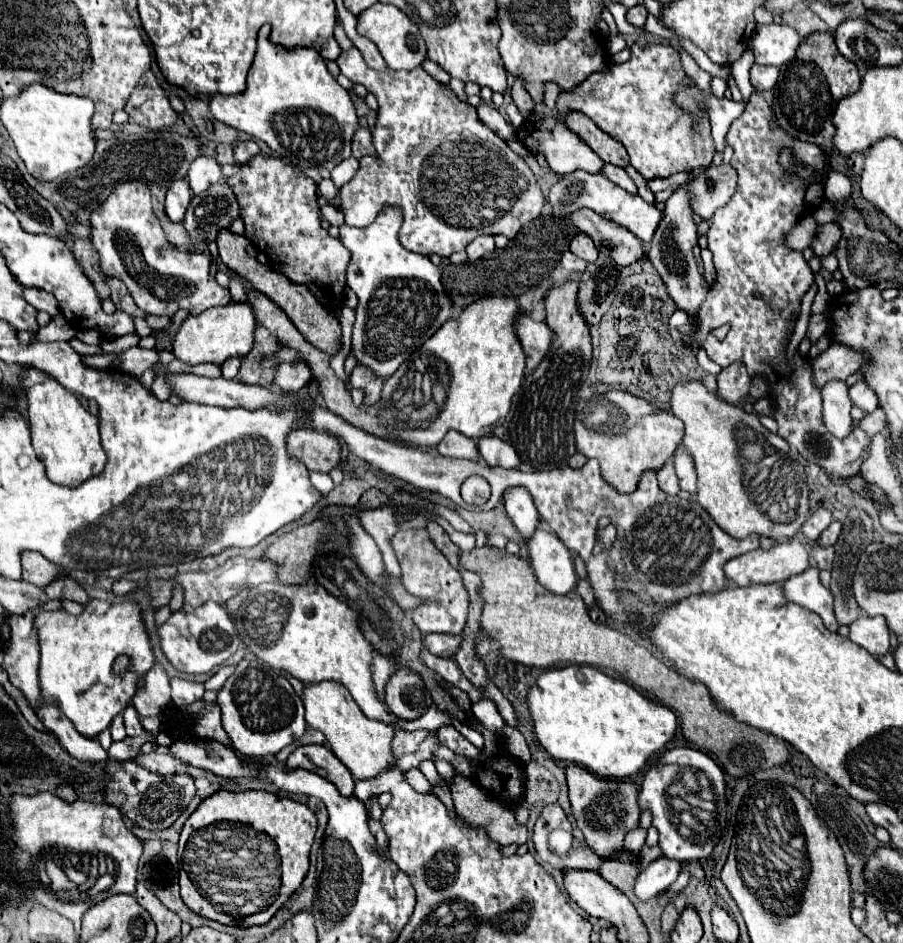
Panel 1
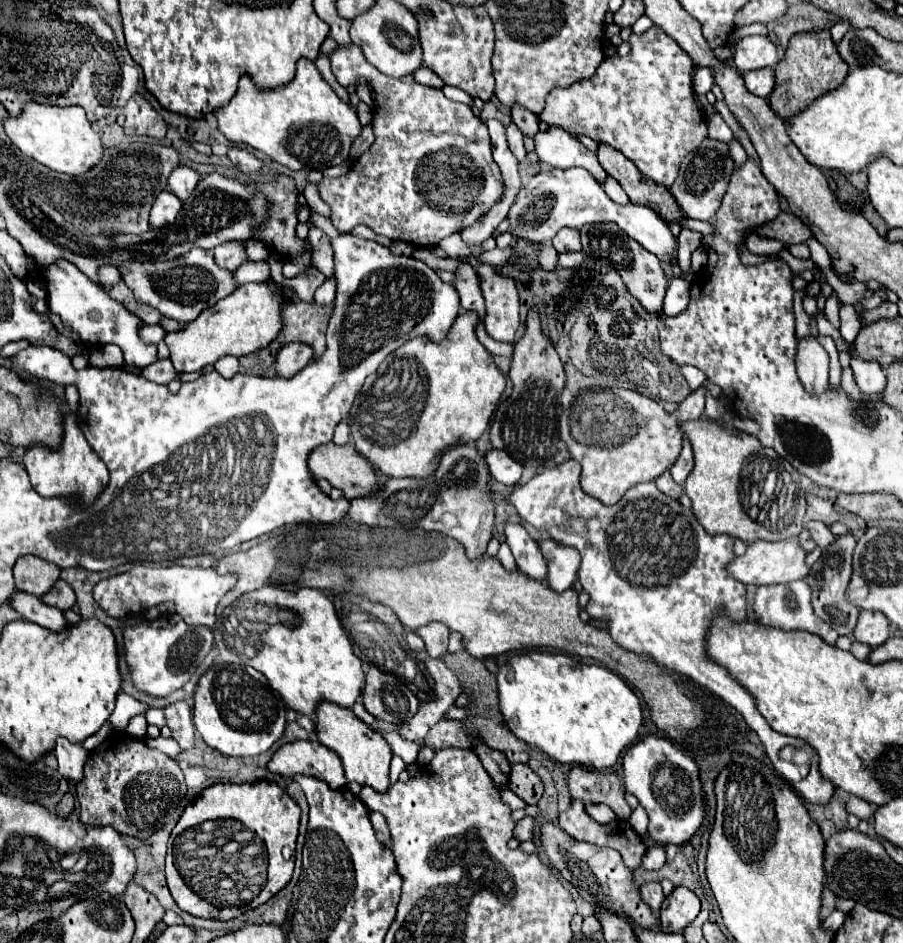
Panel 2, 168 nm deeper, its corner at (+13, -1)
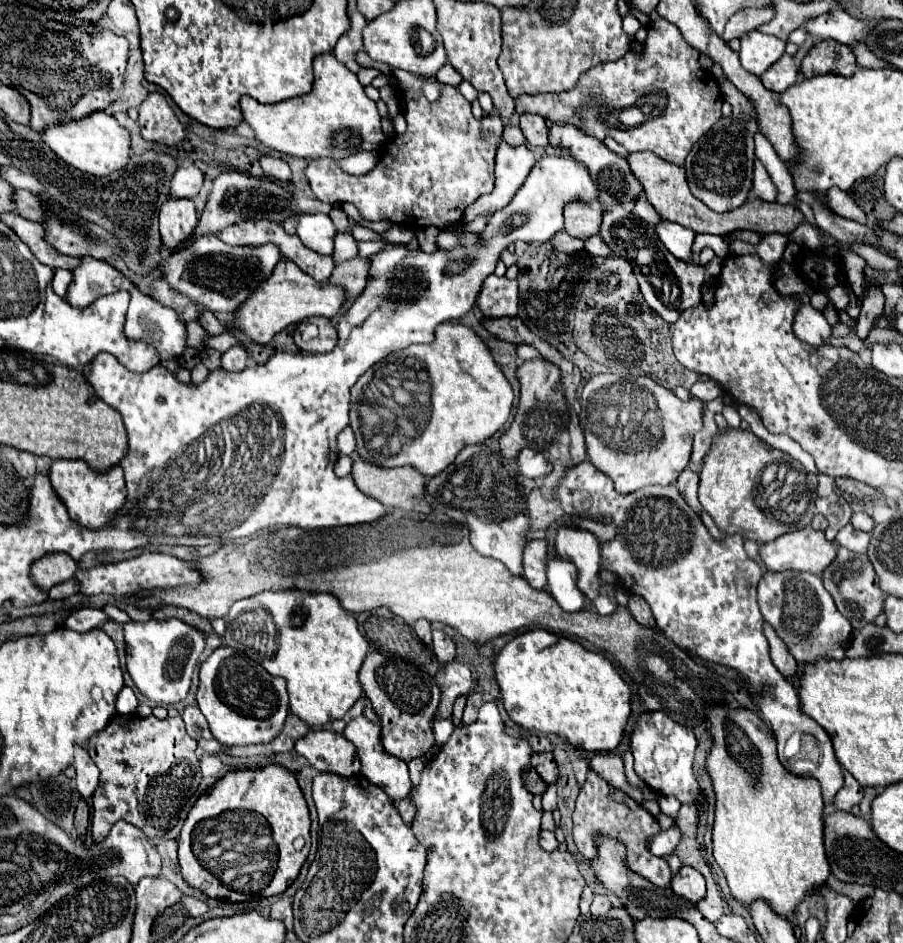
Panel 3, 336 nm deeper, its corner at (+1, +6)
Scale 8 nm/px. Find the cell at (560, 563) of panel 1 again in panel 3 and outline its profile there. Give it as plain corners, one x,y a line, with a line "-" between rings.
560,528
556,536
556,554
578,568
578,588
596,600
600,594
600,540
582,528

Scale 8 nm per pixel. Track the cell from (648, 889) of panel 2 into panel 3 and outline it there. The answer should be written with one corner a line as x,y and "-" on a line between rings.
588,770
588,778
578,792
572,820
574,820
574,842
578,846
578,852
586,860
594,860
598,856
596,836
608,836
608,838
614,838
614,840
618,840
626,846
626,866
628,866
628,870
640,874
642,878
650,880
652,884
656,884
660,888
670,884
672,872
670,872
670,866
668,866
666,858
654,856
648,850
648,844
646,844
646,840
652,834
660,832
658,820
648,810
644,810
638,802
634,802
630,796
626,796
622,790
616,790
614,786
610,786
594,770

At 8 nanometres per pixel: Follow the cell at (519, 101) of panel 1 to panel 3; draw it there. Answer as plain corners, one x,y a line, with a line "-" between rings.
522,114
520,116
520,130
530,146
548,146
548,126
542,116

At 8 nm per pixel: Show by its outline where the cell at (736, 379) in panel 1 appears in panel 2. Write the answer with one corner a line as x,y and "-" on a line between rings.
706,387
692,391
680,403
676,413
666,413
654,399
628,389
584,389
582,393
578,393
572,405
560,417
560,435
572,459
576,459
582,465
582,477
580,477
582,489
592,497
600,499
602,503
614,505
632,485
642,481
654,481
660,473
668,471
674,465
682,449
682,433
678,429
678,423
684,419
690,421
702,417
704,403
706,403

